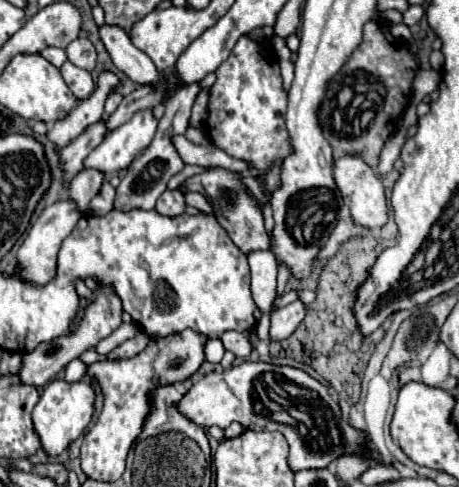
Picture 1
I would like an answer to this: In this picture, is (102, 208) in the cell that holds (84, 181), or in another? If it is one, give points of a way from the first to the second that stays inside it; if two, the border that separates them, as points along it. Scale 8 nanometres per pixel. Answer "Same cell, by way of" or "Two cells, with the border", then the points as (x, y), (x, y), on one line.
Two cells, with the border (88, 213), (89, 204), (91, 203), (91, 200), (93, 200), (93, 198), (99, 193), (99, 190), (103, 185), (104, 179), (106, 179)

